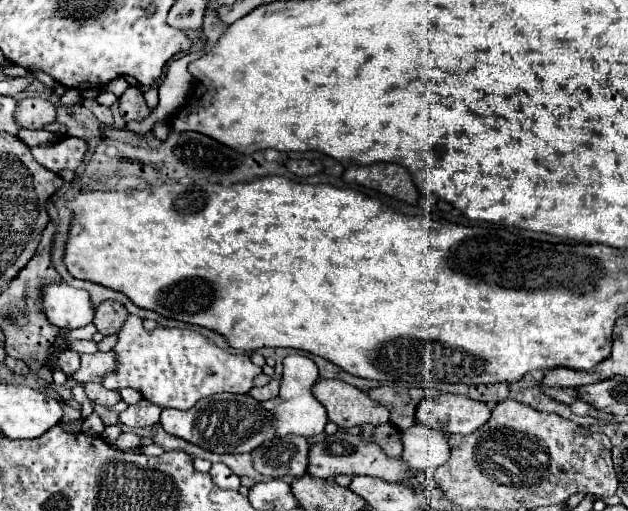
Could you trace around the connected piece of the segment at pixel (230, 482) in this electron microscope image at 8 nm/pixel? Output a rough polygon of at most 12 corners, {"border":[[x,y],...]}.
{"border":[[212,464],[210,476],[224,490],[238,490],[240,476],[226,464]]}

